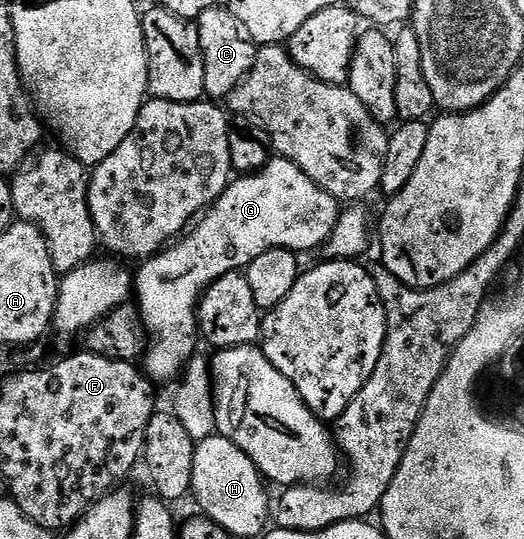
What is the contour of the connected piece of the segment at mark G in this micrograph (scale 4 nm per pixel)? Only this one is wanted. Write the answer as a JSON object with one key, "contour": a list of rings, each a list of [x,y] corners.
{"contour":[[[271,158],[258,172],[231,179],[220,198],[206,209],[201,219],[177,243],[151,256],[141,265],[143,268],[136,272],[136,303],[142,314],[142,327],[148,337],[144,348],[145,375],[154,382],[173,381],[195,359],[194,347],[200,344],[198,302],[208,285],[229,272],[242,272],[252,261],[260,258],[260,254],[273,248],[287,248],[295,254],[310,252],[313,248],[321,249],[336,226],[339,211],[339,201],[316,186],[316,182],[312,182],[312,178],[308,178],[308,174],[304,174],[304,170],[300,170],[300,166],[291,160]]]}

